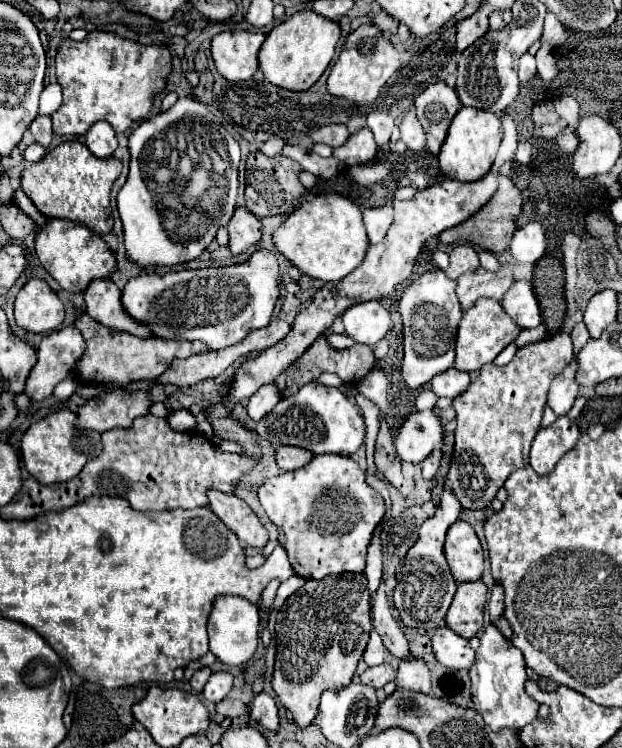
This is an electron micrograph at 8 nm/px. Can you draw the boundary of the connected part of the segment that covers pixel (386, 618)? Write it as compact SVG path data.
M381 582L377 596L375 596L375 604L373 604L373 626L379 632L379 636L383 638L385 648L397 658L397 660L413 660L409 654L409 644L407 638L403 636L401 626L397 624L397 620L391 614L389 608L389 600L385 596L385 584Z

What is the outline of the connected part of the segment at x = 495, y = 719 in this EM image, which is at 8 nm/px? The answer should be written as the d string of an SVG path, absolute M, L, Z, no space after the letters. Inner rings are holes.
M489 624L481 636L481 646L475 656L471 674L471 700L475 710L483 716L491 730L513 728L519 730L535 720L539 720L539 704L525 694L525 660L521 650L513 648L511 642L499 632L495 624Z

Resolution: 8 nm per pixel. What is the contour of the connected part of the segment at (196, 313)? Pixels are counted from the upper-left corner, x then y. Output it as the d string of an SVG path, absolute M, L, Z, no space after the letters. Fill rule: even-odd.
M257 250L247 262L221 266L221 268L201 268L201 270L179 270L167 274L139 274L131 278L121 294L121 302L131 318L147 324L151 332L167 340L199 340L211 350L227 348L241 342L251 332L265 328L271 322L273 308L279 298L279 262L269 250Z

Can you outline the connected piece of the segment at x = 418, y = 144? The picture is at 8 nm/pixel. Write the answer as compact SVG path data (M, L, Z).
M413 108L403 116L399 130L401 130L401 140L407 144L407 148L411 148L415 152L425 150L425 130L421 128Z

